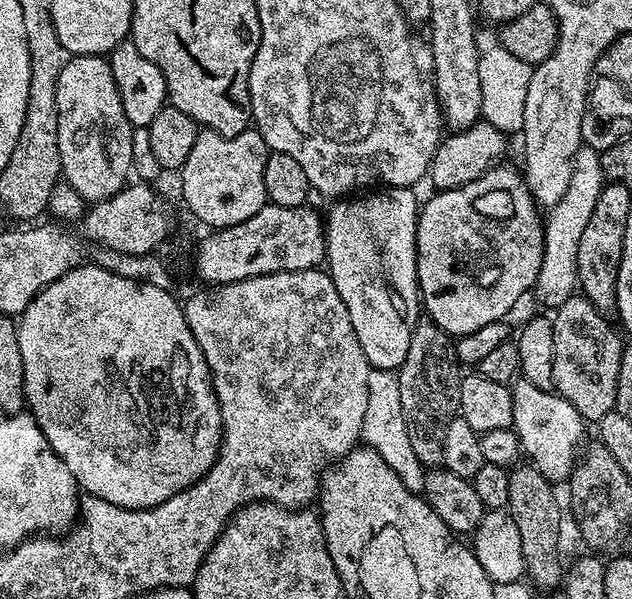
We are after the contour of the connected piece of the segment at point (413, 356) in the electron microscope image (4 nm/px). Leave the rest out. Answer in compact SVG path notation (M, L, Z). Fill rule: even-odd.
M418 319L407 358L397 370L403 417L415 456L425 468L438 467L443 456L445 426L460 408L461 368L452 337L433 320Z

